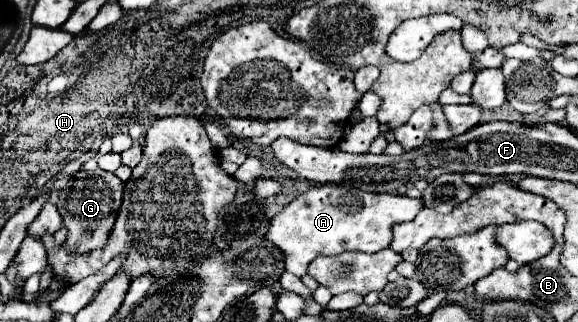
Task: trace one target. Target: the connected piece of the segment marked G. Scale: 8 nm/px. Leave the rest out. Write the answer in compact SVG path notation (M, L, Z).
M96 169L96 171L78 171L74 173L66 187L58 195L58 213L62 215L68 237L64 241L64 247L68 247L70 253L90 253L92 249L102 249L112 233L112 225L116 223L116 213L122 205L124 195L124 183L108 171Z

